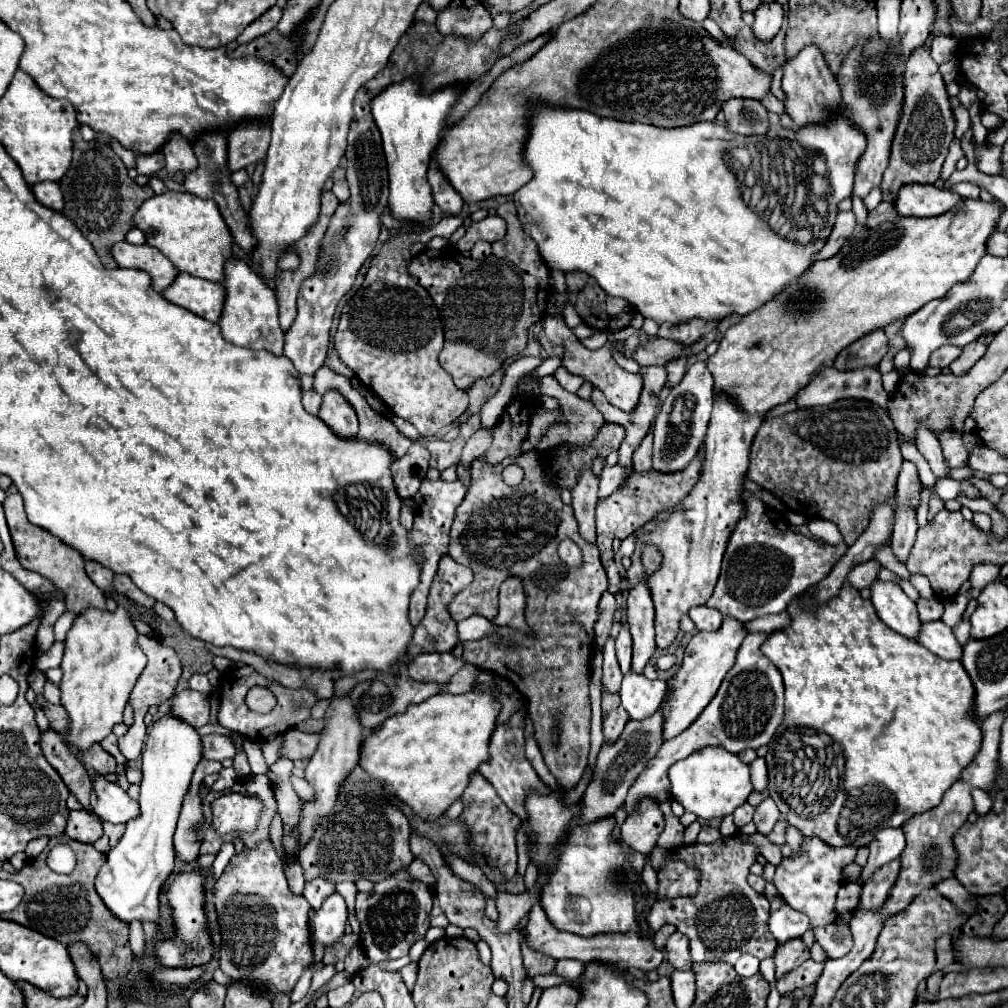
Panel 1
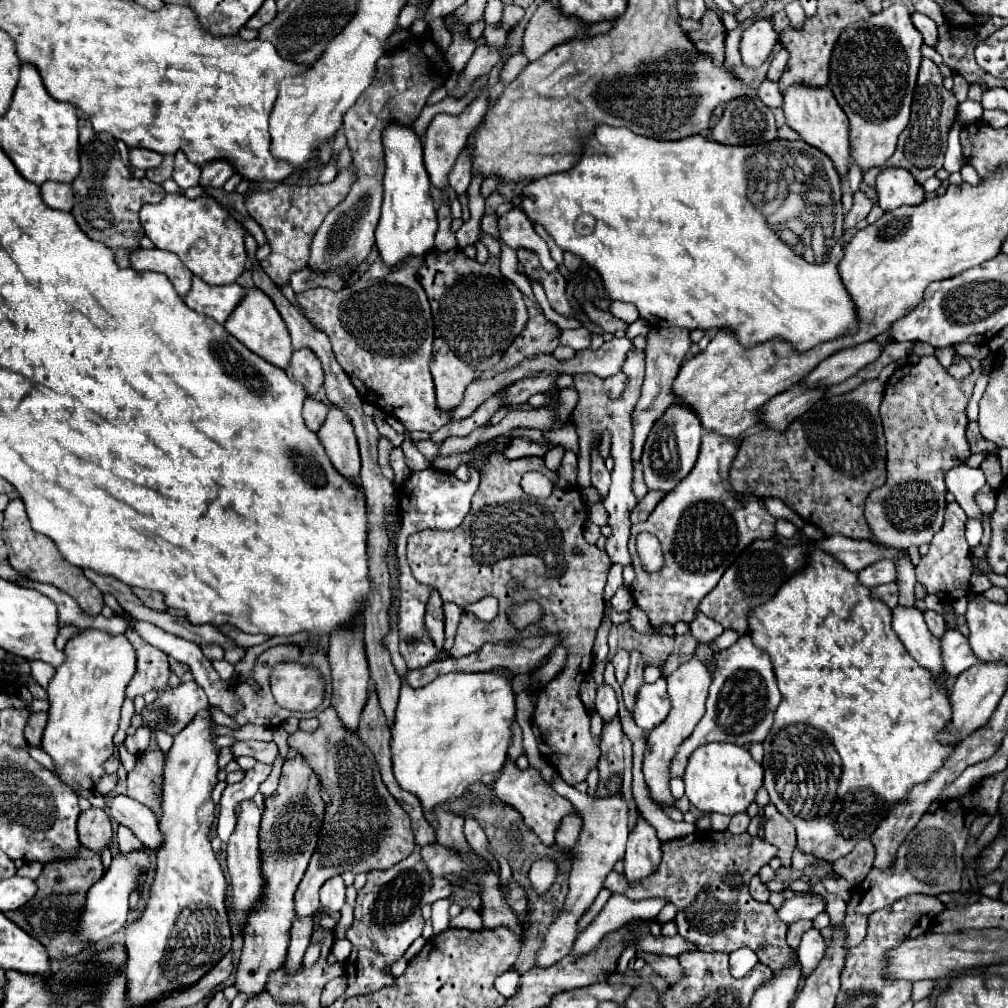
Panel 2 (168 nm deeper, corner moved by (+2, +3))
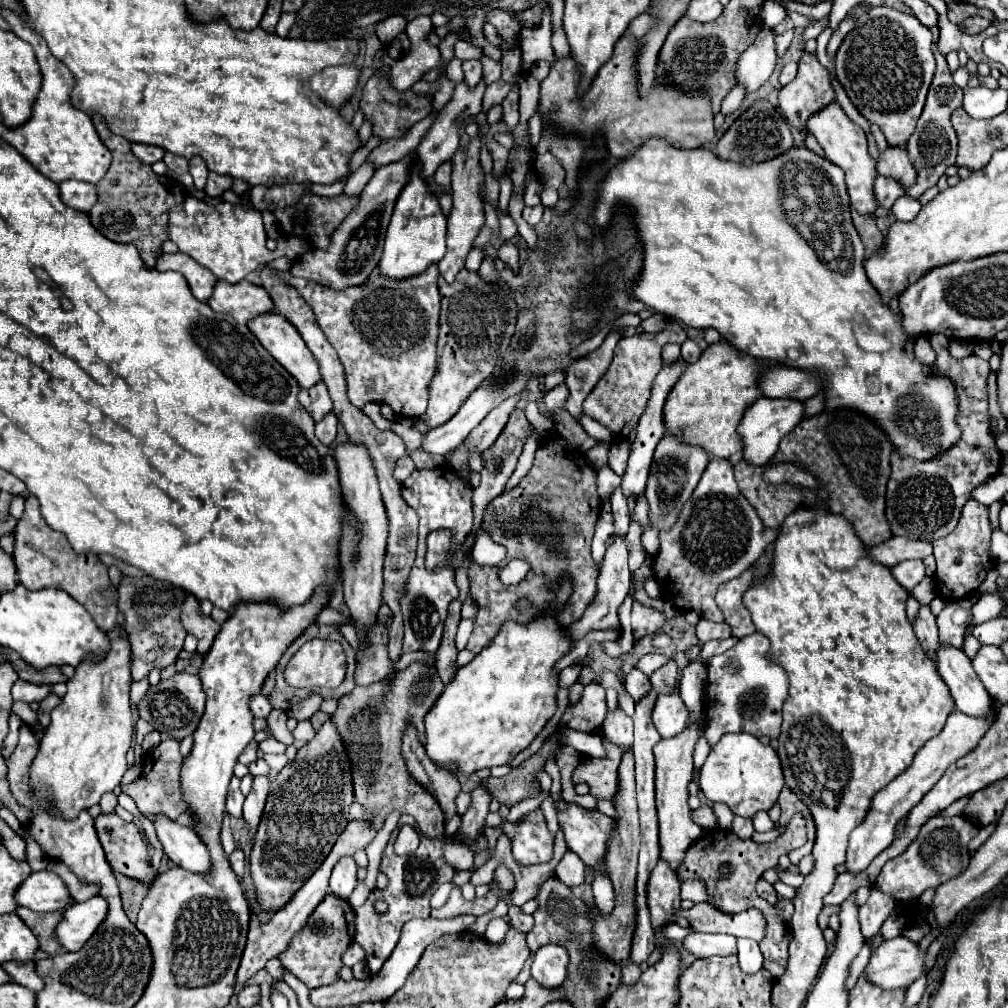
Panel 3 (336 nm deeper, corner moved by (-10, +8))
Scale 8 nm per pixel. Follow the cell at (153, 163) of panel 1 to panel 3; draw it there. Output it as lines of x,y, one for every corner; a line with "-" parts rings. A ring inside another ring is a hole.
131,144
131,150
135,152
135,156
139,160
143,160
143,164
155,164
159,160
163,160
165,150
159,146
151,146
151,144

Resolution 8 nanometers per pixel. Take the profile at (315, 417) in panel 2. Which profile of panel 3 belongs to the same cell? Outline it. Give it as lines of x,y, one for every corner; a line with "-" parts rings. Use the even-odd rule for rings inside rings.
329,412
321,422
317,422
317,426
315,426
315,436
317,436
323,444
329,446
329,444
335,440
335,436
337,436
337,426
339,426
337,416
335,416
333,412

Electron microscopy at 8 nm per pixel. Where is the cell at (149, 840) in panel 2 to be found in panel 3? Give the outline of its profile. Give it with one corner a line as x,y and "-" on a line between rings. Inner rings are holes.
155,814
155,830
157,838
163,844
165,854
181,868
187,868
189,872
207,872
209,870
209,852
203,842
199,842
199,836
187,826
181,826
175,820
169,820
163,814

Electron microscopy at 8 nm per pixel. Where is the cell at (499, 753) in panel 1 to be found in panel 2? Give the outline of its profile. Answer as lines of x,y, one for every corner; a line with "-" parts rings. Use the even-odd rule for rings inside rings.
511,759
505,761
503,771
501,771
501,775
497,777
497,781
495,781
495,793
497,793
497,797
499,797
501,801
505,801
507,805
515,807
515,809
523,815
523,819
525,819
525,823
529,825
529,829
531,829
545,845
553,845
553,843
555,843
555,831
559,829
563,817
577,813
575,807
573,807
567,799
559,797
559,795
541,779
541,775
539,775
537,769
525,769
525,771
521,771
521,769
517,769
517,765
515,765

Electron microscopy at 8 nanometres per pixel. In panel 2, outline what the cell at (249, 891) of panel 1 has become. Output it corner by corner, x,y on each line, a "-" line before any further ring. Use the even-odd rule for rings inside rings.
245,799
241,803
241,813
237,817
235,831
231,833
229,843
227,843
227,867
229,867
229,875
231,875
231,889
233,889
231,915
237,919
239,929
243,929
247,913
259,901
261,891
263,891
261,859
259,859
259,821
261,821
261,809
255,805
253,799

